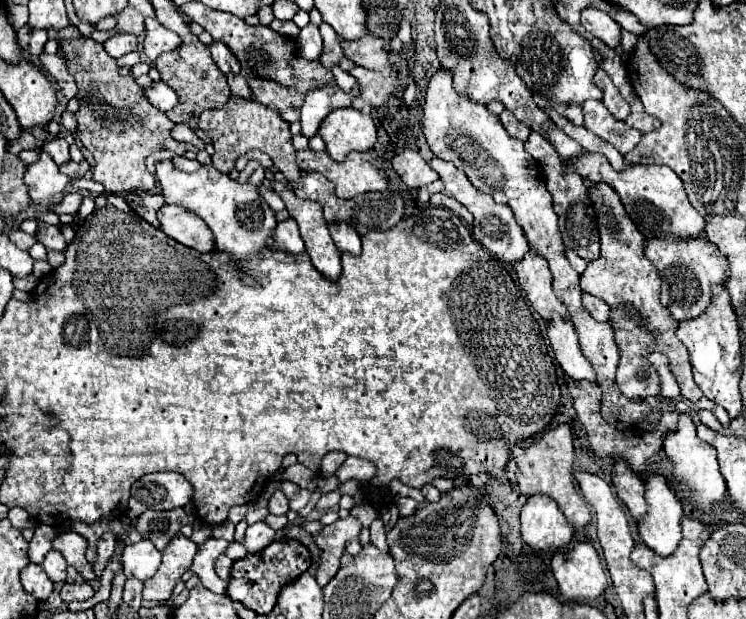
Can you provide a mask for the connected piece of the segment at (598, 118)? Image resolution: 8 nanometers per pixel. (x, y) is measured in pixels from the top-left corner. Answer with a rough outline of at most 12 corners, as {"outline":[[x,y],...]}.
{"outline":[[599,100],[583,104],[583,126],[623,156],[643,136],[613,118]]}

